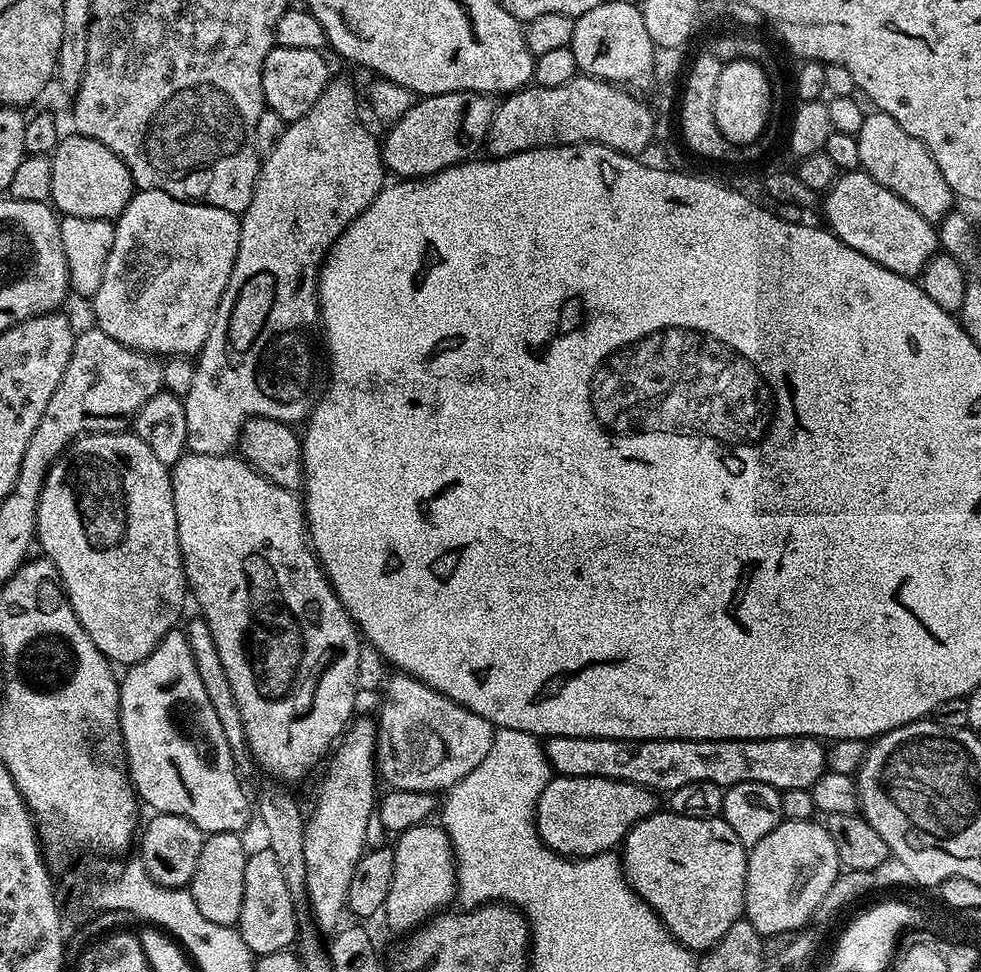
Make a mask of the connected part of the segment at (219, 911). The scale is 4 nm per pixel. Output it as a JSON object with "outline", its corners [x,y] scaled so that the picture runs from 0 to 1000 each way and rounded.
{"outline":[[[243,856],[215,857],[208,865],[206,879],[202,879],[194,917],[202,932],[202,940],[222,953],[234,955],[245,949],[247,916],[251,916],[251,887],[255,880],[254,873],[249,873],[249,862]]]}

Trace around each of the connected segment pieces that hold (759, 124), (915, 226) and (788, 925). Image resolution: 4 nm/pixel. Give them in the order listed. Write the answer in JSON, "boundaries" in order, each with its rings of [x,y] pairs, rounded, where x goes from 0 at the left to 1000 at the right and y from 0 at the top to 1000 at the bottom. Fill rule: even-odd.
{"boundaries":[[[[766,61],[741,63],[732,76],[732,88],[728,93],[728,126],[732,126],[732,134],[736,134],[738,141],[745,148],[757,150],[769,148],[776,143],[779,131],[783,128],[783,118],[789,114],[787,105],[786,84],[780,67]]],[[[880,175],[853,180],[848,192],[839,199],[839,216],[844,221],[843,234],[856,248],[862,253],[883,261],[883,265],[895,270],[895,274],[899,274],[911,282],[919,282],[927,286],[937,285],[938,281],[942,279],[944,270],[956,258],[956,239],[951,227],[940,224],[940,220],[936,220],[936,216],[932,216],[932,212],[928,212],[919,204],[915,204],[915,200],[903,195],[903,191],[890,185]]],[[[796,844],[795,849],[762,879],[762,898],[758,913],[758,942],[775,959],[776,964],[795,963],[798,959],[811,961],[827,948],[836,929],[845,925],[844,917],[858,896],[854,874],[846,866],[846,858],[839,847],[827,844]]]]}

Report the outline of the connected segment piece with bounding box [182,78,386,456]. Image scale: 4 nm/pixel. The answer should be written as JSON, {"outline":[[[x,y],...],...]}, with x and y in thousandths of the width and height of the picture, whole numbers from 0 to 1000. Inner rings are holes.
{"outline":[[[335,81],[334,86],[324,97],[324,105],[312,113],[308,121],[297,124],[291,131],[287,142],[275,154],[275,158],[268,162],[265,177],[261,180],[261,194],[255,204],[255,212],[247,219],[245,228],[245,248],[243,261],[239,270],[239,278],[234,282],[234,290],[224,308],[220,326],[216,332],[214,344],[210,348],[207,358],[202,363],[202,378],[198,385],[198,394],[194,396],[192,404],[186,408],[189,420],[190,442],[192,443],[191,464],[198,467],[218,467],[219,469],[233,468],[245,456],[245,441],[259,428],[275,430],[288,436],[299,438],[313,433],[322,419],[322,413],[328,406],[328,395],[322,390],[326,387],[326,366],[322,361],[328,358],[328,334],[326,331],[326,306],[324,303],[324,285],[326,273],[329,272],[334,256],[348,241],[381,208],[381,204],[392,192],[393,174],[389,159],[389,148],[386,143],[375,137],[373,129],[367,124],[367,111],[363,108],[363,95],[351,82]]]}

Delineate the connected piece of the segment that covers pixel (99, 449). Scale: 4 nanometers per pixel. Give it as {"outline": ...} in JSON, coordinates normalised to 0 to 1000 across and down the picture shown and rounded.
{"outline":[[[127,442],[124,444],[92,444],[88,449],[82,449],[75,456],[69,458],[69,462],[59,470],[58,473],[49,480],[49,487],[45,493],[45,499],[39,512],[39,525],[37,526],[37,553],[36,559],[41,560],[44,571],[57,583],[57,591],[60,600],[65,606],[66,613],[69,614],[71,623],[84,640],[88,652],[100,665],[108,678],[115,684],[134,685],[145,681],[180,645],[183,633],[188,630],[188,620],[193,620],[194,606],[192,596],[188,590],[188,575],[183,569],[183,559],[181,558],[181,533],[177,529],[177,504],[175,503],[175,488],[172,478],[161,473],[160,468],[153,463],[138,443]]]}

